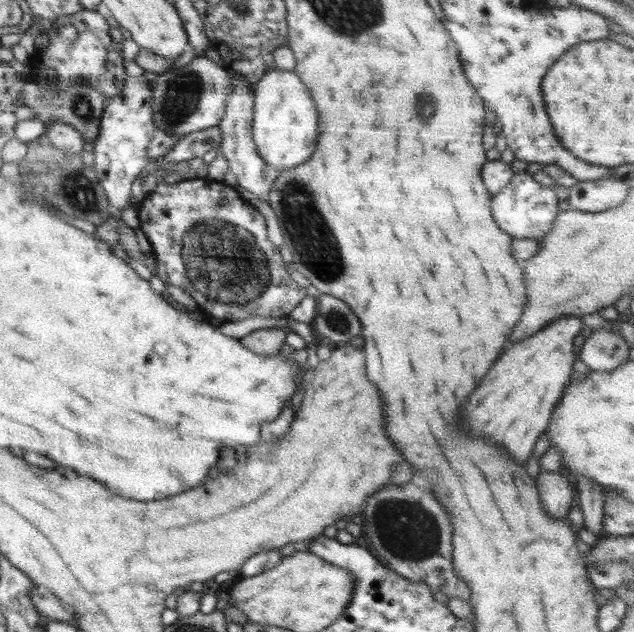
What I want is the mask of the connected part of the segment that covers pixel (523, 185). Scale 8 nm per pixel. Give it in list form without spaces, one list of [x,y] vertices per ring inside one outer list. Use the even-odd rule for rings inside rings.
[[[517,173],[503,190],[491,199],[491,212],[495,222],[513,239],[543,238],[551,227],[555,217],[560,213],[559,200],[554,188],[542,186],[528,173]]]

